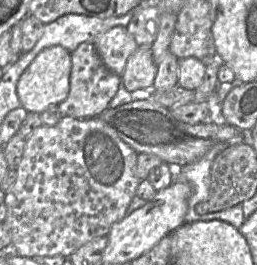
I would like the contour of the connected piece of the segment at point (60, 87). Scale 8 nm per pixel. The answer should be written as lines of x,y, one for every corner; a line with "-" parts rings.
61,46
42,50
19,78
17,95
27,112
41,114
64,101
70,88
71,53

